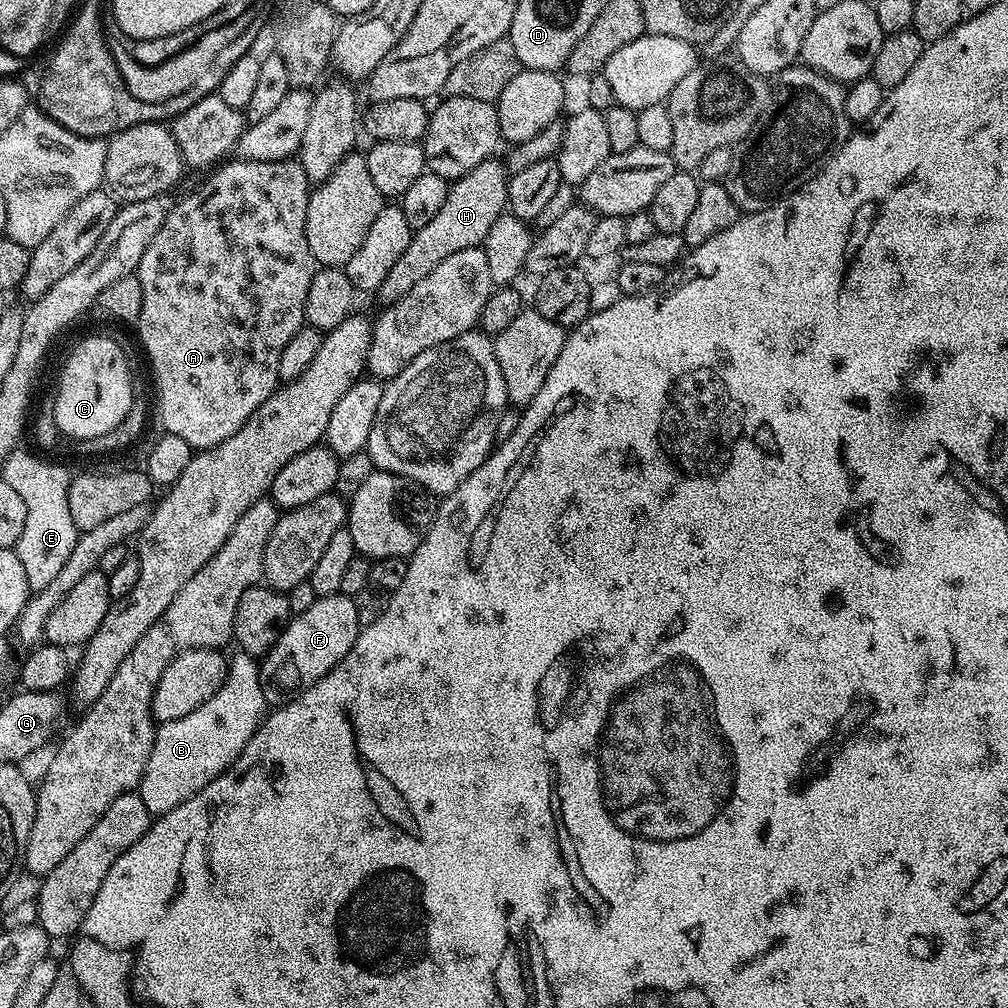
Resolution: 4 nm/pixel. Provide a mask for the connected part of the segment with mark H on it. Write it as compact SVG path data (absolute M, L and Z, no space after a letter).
M489 158L474 166L470 174L451 181L442 210L438 210L437 216L426 222L426 226L413 231L410 246L406 246L402 258L398 258L398 262L394 262L390 269L390 274L386 274L386 282L382 282L380 289L374 293L375 299L380 299L384 306L393 304L410 294L410 290L414 290L414 286L418 286L418 282L422 282L422 278L426 278L426 274L430 274L430 270L438 266L438 262L446 262L450 254L481 247L486 234L490 234L490 226L494 226L494 222L505 215L509 175L507 167L501 161L499 164L496 158Z

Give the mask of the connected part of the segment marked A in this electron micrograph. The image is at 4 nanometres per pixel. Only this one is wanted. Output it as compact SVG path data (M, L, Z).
M232 158L221 163L212 174L205 184L198 185L189 196L184 196L177 204L171 205L166 222L162 222L158 234L154 234L150 246L146 246L146 254L142 254L142 262L138 262L134 273L142 282L138 344L141 349L144 347L144 352L152 363L150 376L154 381L154 401L162 414L165 433L178 434L178 438L183 438L193 450L213 448L226 442L226 438L235 434L248 421L250 414L254 414L254 410L258 410L258 406L262 406L262 402L266 402L266 398L276 392L281 383L278 360L286 350L286 342L294 338L298 329L305 327L306 294L310 294L310 282L318 271L314 254L310 254L310 246L306 242L306 206L310 181L306 170L302 170L299 159L252 161Z

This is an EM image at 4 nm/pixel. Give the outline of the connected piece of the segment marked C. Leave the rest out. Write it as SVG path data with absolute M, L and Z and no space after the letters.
M108 334L86 337L68 357L63 357L53 410L61 433L73 436L72 440L77 442L114 430L130 410L131 372L130 360Z

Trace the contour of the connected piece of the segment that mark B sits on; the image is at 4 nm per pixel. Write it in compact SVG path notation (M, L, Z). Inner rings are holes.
M243 650L237 653L236 657L228 660L224 684L218 694L210 698L210 702L202 702L202 706L186 714L186 718L157 727L154 746L138 789L142 802L146 802L146 810L154 818L165 816L214 782L214 778L227 772L228 767L242 754L246 742L260 727L266 715L260 666L257 657Z

